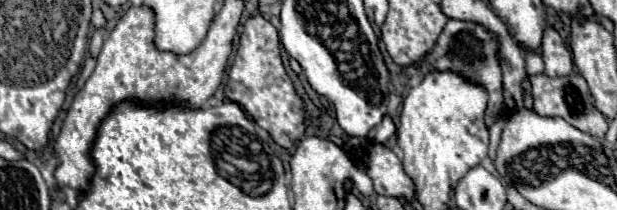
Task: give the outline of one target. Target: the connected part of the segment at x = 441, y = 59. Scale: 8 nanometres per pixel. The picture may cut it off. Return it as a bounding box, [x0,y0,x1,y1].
[419,20,503,126]

